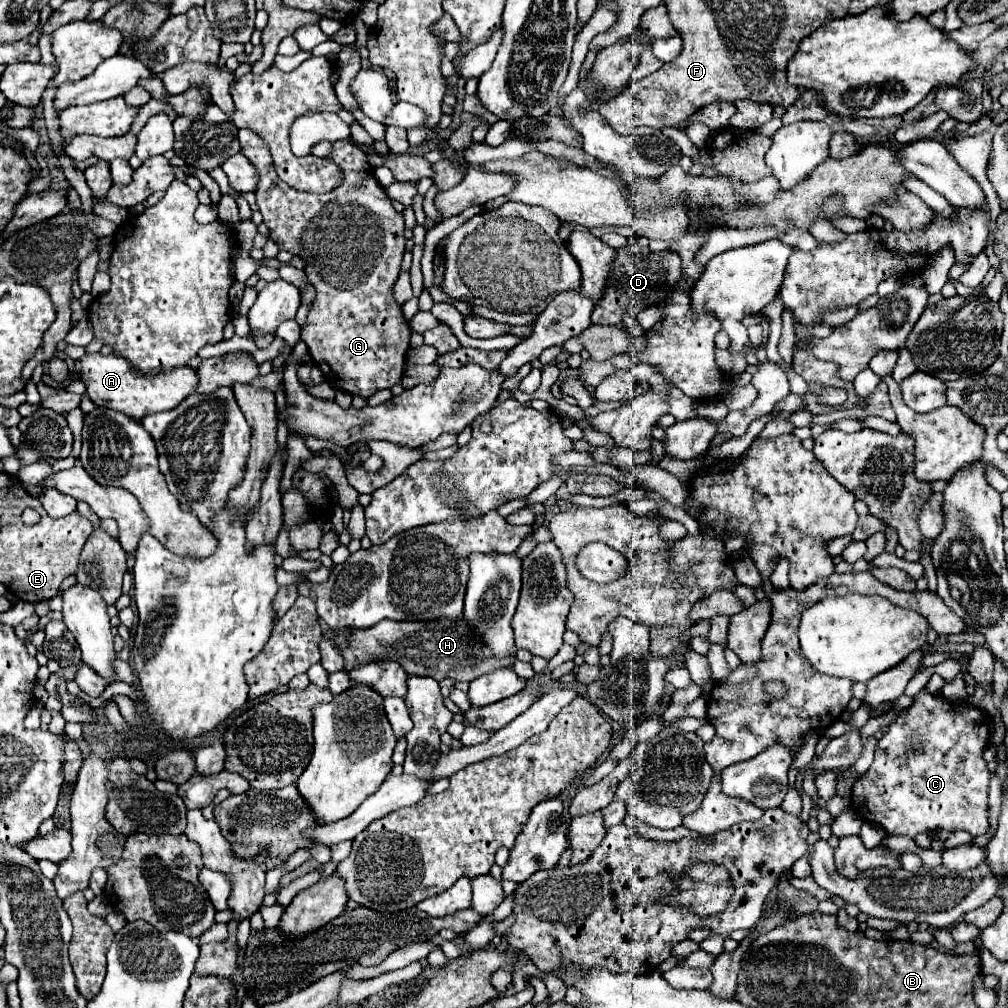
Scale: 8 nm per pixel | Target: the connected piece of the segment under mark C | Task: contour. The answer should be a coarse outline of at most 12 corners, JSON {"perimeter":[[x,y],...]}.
{"perimeter":[[921,689],[851,807],[887,835],[983,835],[991,725]]}

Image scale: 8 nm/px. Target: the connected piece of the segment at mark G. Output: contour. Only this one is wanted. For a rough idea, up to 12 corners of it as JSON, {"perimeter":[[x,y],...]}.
{"perimeter":[[335,141],[331,193],[257,167],[269,239],[317,291],[301,339],[325,381],[401,383],[411,329],[393,299],[403,215],[367,153]]}

